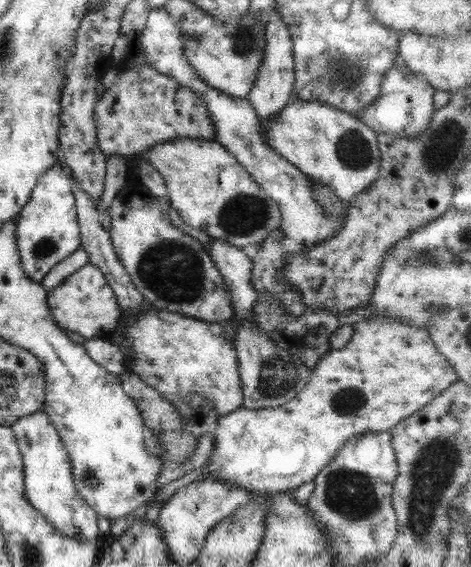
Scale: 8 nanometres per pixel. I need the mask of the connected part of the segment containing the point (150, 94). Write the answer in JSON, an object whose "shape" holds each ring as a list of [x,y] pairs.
{"shape":[[[143,62],[128,63],[124,71],[118,71],[116,81],[108,88],[100,100],[94,104],[93,114],[96,132],[96,147],[104,157],[117,155],[130,157],[141,155],[155,144],[168,140],[178,140],[181,137],[214,140],[215,133],[212,120],[207,112],[206,104],[190,89],[177,84],[171,77],[158,73]]]}

